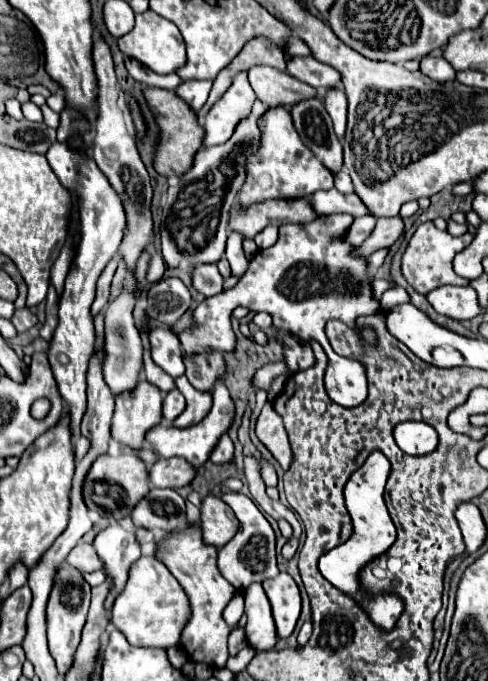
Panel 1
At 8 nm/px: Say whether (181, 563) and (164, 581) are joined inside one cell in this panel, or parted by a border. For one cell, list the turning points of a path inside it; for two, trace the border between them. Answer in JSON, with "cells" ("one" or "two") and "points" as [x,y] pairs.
{"cells":"two","points":[[155,553],[167,566],[167,569],[171,571],[173,577],[179,581],[190,601],[192,615],[181,633],[180,644]]}

